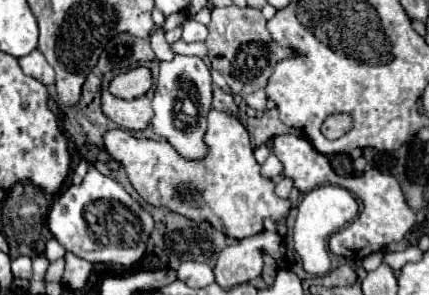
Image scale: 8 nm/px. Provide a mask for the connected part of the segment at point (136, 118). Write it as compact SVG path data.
M109 73L103 81L103 93L101 93L103 113L123 129L131 129L131 131L145 129L151 123L151 117L153 117L151 97L143 95L143 97L137 97L137 99L131 99L131 101L119 99L119 97L109 93L111 77L113 77L113 73Z

